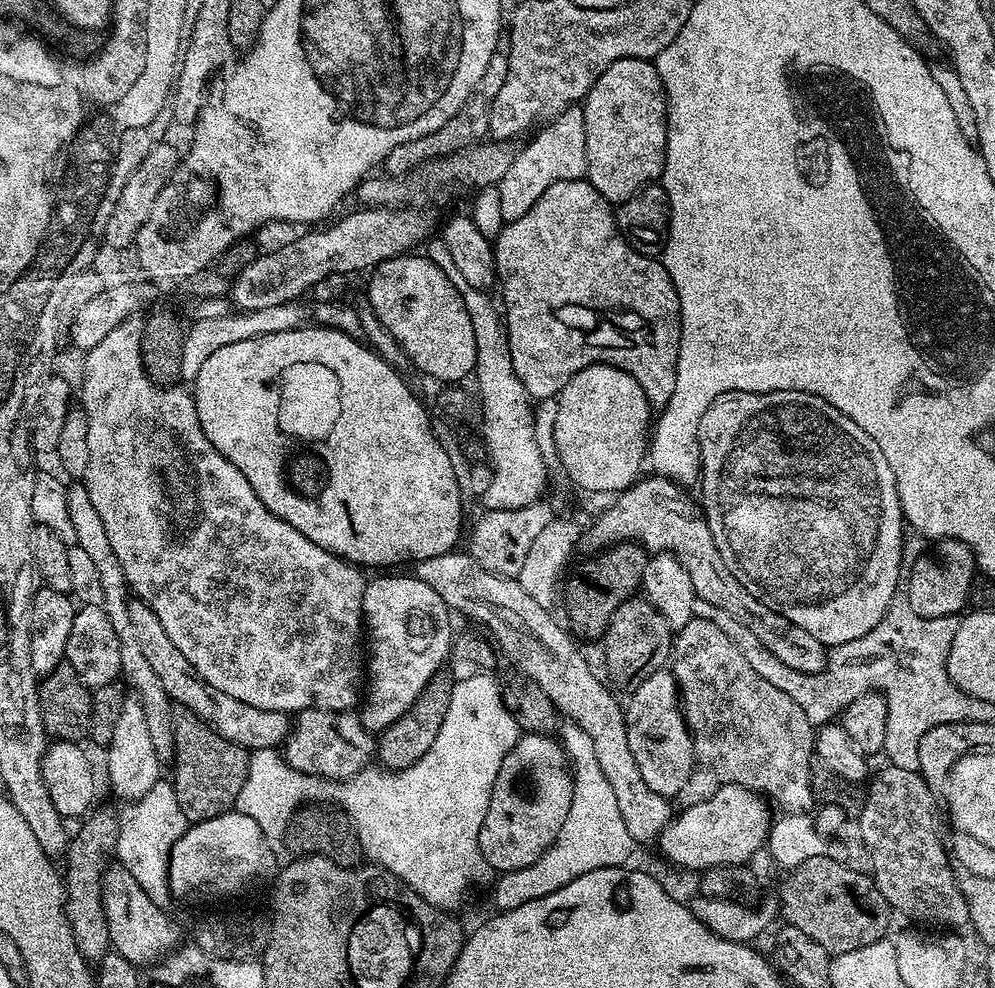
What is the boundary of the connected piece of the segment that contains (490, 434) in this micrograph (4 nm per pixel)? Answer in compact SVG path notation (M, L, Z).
M439 239L427 241L428 259L434 261L438 270L450 278L453 286L460 291L462 302L470 314L470 326L474 326L474 346L476 347L476 366L474 369L474 381L480 391L480 408L484 411L484 432L482 439L488 448L538 448L538 442L534 442L534 404L528 391L522 386L518 374L514 374L514 366L510 358L510 346L508 345L508 329L505 328L501 313L488 301L487 291L470 286L462 273L452 264L450 254L444 250L443 243Z

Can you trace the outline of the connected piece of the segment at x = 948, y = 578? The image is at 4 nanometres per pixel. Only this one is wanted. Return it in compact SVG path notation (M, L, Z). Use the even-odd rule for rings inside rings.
M961 540L935 541L930 550L915 560L911 568L912 573L909 576L907 573L906 576L906 598L914 614L933 620L943 616L956 616L965 611L970 586L973 578L978 575L978 569L975 554Z

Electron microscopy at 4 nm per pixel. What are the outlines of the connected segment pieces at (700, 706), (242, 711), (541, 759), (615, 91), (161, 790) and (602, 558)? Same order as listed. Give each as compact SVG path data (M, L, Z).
M693 618L675 633L670 671L676 680L684 723L692 733L692 749L696 752L697 761L705 764L717 776L717 781L737 784L755 792L773 805L776 803L784 808L780 810L785 813L807 813L812 804L814 726L810 718L802 714L802 706L798 706L790 694L782 694L778 686L766 682L766 678L762 678L746 658L742 658L742 650L738 650L738 646L734 646L734 642L714 626L714 622Z
M139 598L129 599L130 626L134 626L134 638L138 646L142 646L142 654L146 654L146 662L158 674L162 687L171 698L173 705L189 708L196 717L209 724L222 738L234 742L238 746L257 747L265 744L276 744L287 740L290 731L290 716L287 712L264 712L261 708L246 706L246 702L238 702L238 698L230 698L230 694L222 694L222 690L214 690L197 672L182 658L178 646L166 638L166 630L158 622L154 610Z
M548 734L521 735L494 778L494 811L482 822L480 849L497 873L522 870L530 862L538 862L566 822L572 797L570 760L552 739Z
M622 58L614 62L592 84L582 101L585 118L587 181L606 198L618 206L640 189L659 181L664 175L664 155L668 149L668 99L655 63L638 58Z
M160 779L141 800L129 803L125 812L119 813L120 833L114 849L119 863L130 870L135 880L143 883L146 894L153 898L168 896L168 859L172 847L176 844L178 827L178 809L176 806L176 791L167 779Z
M621 542L597 551L592 554L596 556L582 561L577 566L576 573L569 578L568 585L567 580L563 585L562 604L564 600L565 606L568 607L568 620L572 623L571 631L581 641L599 641L608 628L614 610L618 610L618 606L622 606L622 602L626 602L629 596L637 595L648 561L646 552L638 545L636 542Z

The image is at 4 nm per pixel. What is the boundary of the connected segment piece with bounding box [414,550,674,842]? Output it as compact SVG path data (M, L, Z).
M453 550L438 558L419 561L414 574L426 582L426 586L434 586L442 602L453 613L465 612L470 619L481 624L481 629L489 628L484 630L490 633L499 651L503 655L505 652L519 671L542 686L561 717L569 716L572 719L569 721L588 735L594 754L598 754L602 774L606 774L610 786L614 786L614 798L618 798L618 810L622 810L626 830L630 830L633 841L655 841L660 831L673 819L674 811L668 805L671 803L646 786L634 762L634 754L630 754L624 725L625 709L612 697L611 687L608 689L600 685L591 666L576 649L577 641L556 625L555 618L551 616L553 613L538 606L538 602L522 590L519 579L482 570L482 566L478 566L464 550Z

